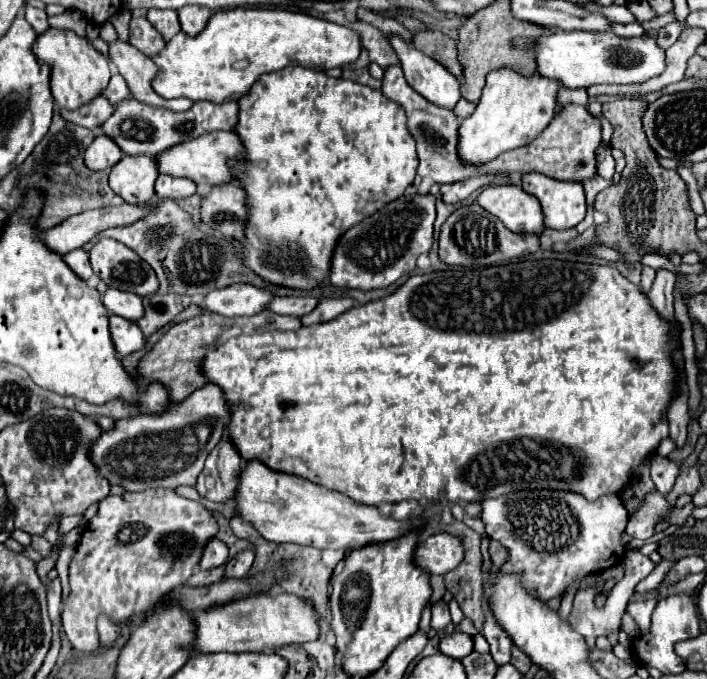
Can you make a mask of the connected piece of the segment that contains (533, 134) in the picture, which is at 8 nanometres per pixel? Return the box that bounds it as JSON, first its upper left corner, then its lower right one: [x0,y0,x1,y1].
[458,68,560,166]

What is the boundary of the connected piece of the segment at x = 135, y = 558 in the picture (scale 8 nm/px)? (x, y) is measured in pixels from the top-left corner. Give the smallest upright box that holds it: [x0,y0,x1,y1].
[62,488,218,652]

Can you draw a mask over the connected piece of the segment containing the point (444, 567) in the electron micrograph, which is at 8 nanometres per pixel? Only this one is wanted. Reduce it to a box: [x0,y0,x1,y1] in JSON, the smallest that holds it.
[412,532,462,574]

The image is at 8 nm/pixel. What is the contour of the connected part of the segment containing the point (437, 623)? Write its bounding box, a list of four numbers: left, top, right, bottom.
[430,600,450,632]

